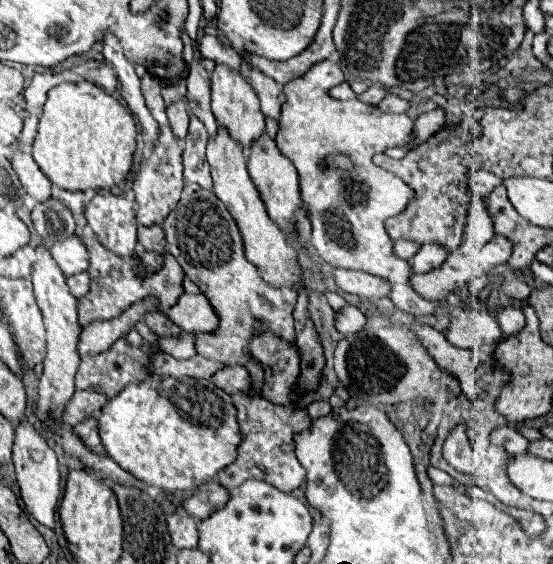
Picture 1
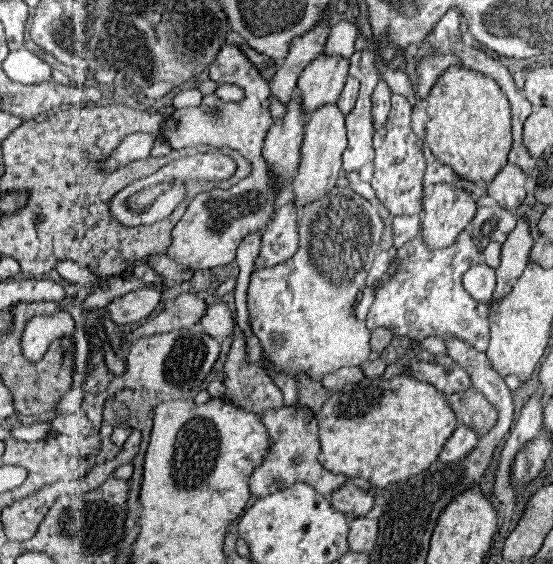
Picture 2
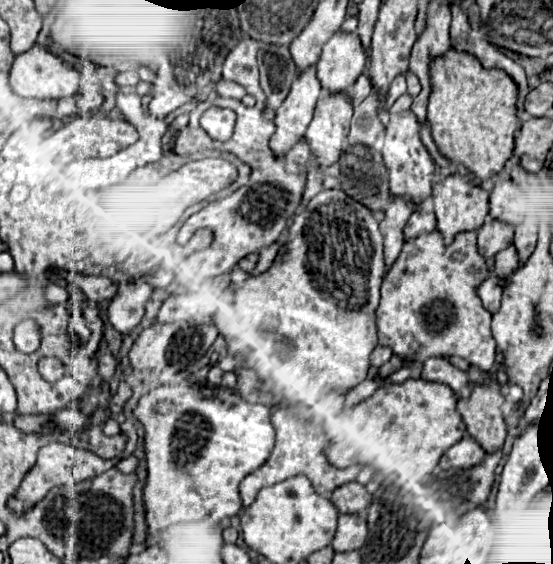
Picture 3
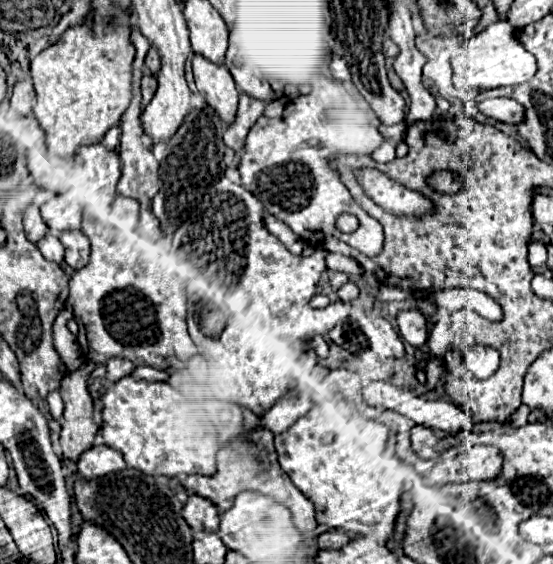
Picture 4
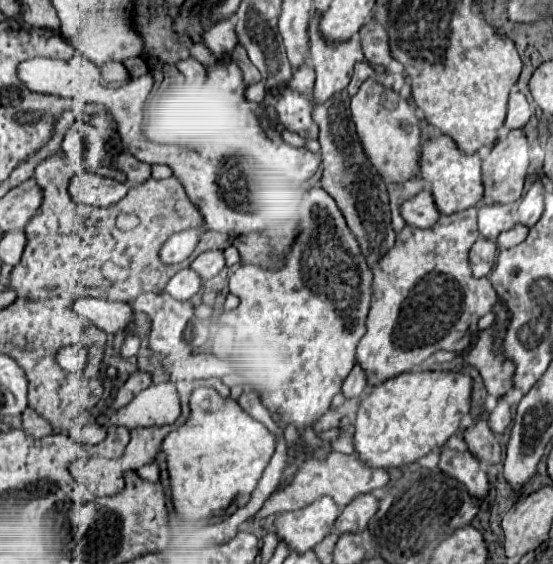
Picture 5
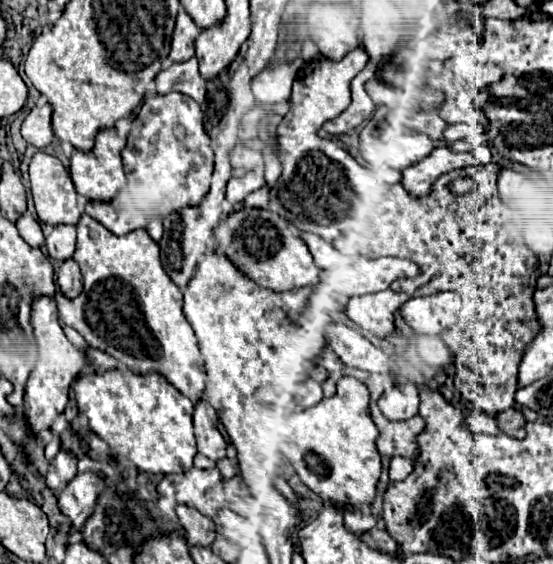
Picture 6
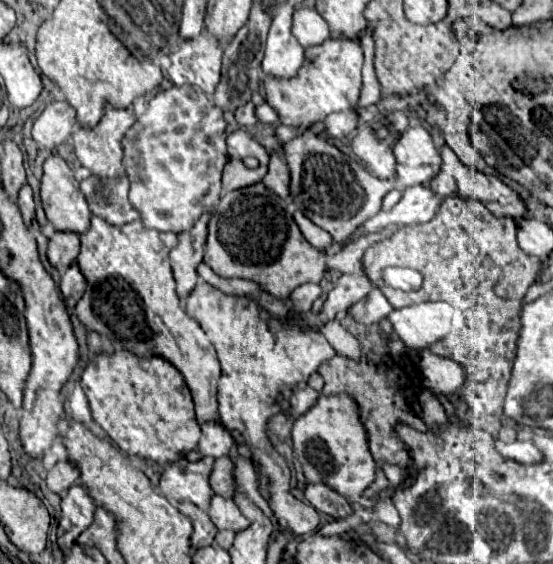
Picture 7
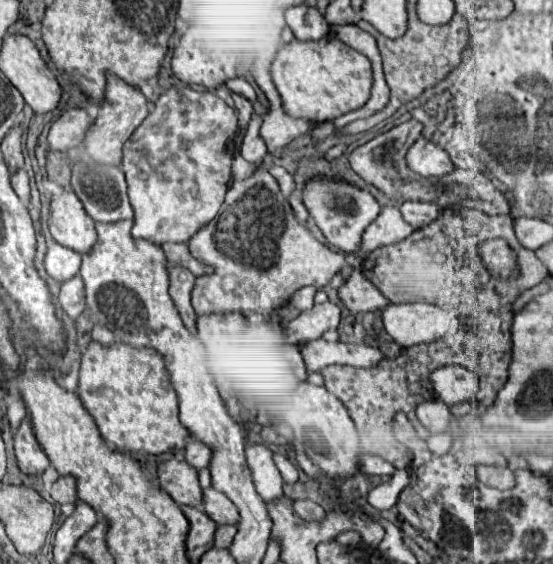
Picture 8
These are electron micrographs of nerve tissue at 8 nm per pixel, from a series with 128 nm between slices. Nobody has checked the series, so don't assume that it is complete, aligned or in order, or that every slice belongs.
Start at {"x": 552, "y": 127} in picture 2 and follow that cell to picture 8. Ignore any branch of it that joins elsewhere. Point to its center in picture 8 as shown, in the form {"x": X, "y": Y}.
{"x": 70, "y": 226}

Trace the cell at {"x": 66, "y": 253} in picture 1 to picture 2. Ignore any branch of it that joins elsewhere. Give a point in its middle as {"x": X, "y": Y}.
{"x": 490, "y": 252}

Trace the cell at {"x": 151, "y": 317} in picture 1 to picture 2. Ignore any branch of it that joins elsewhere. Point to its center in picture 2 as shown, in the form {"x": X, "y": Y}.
{"x": 380, "y": 337}

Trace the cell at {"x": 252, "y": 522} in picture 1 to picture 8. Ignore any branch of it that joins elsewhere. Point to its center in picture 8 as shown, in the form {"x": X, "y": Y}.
{"x": 217, "y": 506}

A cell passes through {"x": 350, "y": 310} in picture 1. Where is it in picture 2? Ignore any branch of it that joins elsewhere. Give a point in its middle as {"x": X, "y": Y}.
{"x": 217, "y": 323}

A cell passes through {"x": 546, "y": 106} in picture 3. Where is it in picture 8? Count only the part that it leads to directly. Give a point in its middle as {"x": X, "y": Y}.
{"x": 67, "y": 132}

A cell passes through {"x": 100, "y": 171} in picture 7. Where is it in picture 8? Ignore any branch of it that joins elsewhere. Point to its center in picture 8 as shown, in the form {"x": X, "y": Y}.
{"x": 124, "y": 108}

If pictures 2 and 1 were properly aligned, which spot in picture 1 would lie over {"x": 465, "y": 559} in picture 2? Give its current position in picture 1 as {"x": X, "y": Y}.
{"x": 87, "y": 559}

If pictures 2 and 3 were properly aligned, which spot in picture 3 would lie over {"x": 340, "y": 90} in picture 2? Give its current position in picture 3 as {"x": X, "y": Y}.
{"x": 346, "y": 96}

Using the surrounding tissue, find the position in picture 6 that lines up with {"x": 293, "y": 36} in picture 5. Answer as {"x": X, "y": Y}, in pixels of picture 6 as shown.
{"x": 257, "y": 43}

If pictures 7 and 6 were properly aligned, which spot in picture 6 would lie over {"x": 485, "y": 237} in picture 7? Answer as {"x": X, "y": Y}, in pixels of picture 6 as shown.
{"x": 487, "y": 230}

